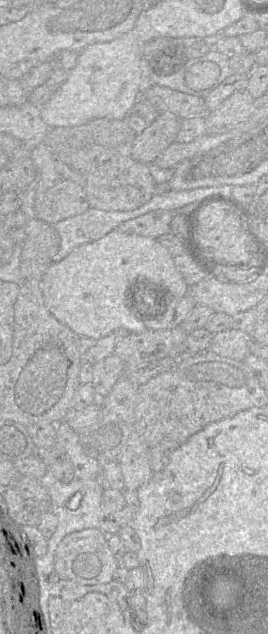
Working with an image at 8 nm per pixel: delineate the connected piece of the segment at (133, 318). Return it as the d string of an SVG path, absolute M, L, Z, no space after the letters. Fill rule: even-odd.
M116 228L98 240L79 245L68 256L66 256L62 260L52 262L52 264L48 267L43 277L41 278L40 289L43 294L46 308L59 322L66 325L79 337L99 339L117 330L126 330L128 333L142 333L147 330L147 327L145 325L145 317L144 317L145 313L139 311L141 304L139 305L138 308L136 308L136 311L134 310L134 306L133 306L134 305L133 300L136 299L134 294L136 293L136 286L137 286L136 283L141 284L140 286L145 285L145 288L137 287L137 289L153 291L155 293L155 297L159 298L158 306L160 306L160 308L163 308L163 305L165 304L162 292L166 293L164 296L166 296L167 294L172 294L172 296L175 296L175 298L182 298L189 293L189 287L190 287L186 283L184 277L182 276L178 268L176 267L174 256L170 253L170 251L166 247L164 247L157 240L157 238L149 238L145 236L136 235L133 233L127 233L121 230L120 228Z

